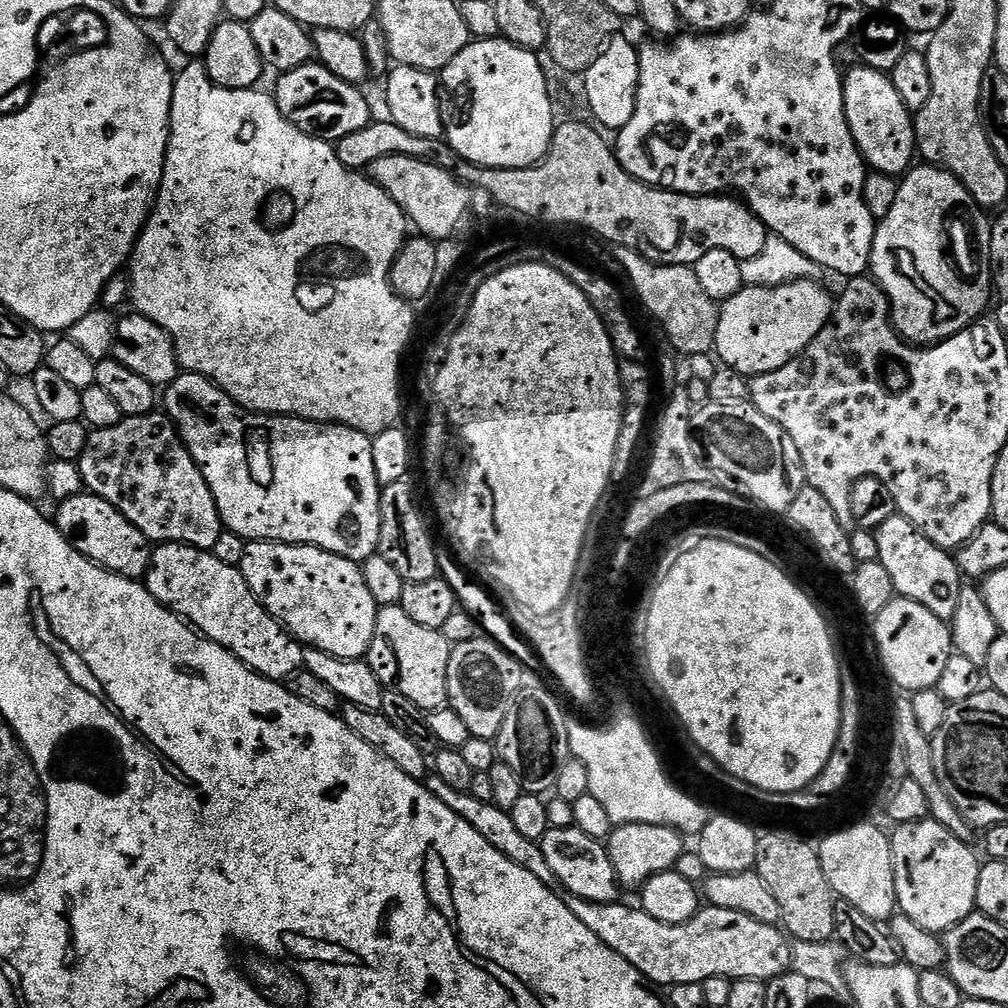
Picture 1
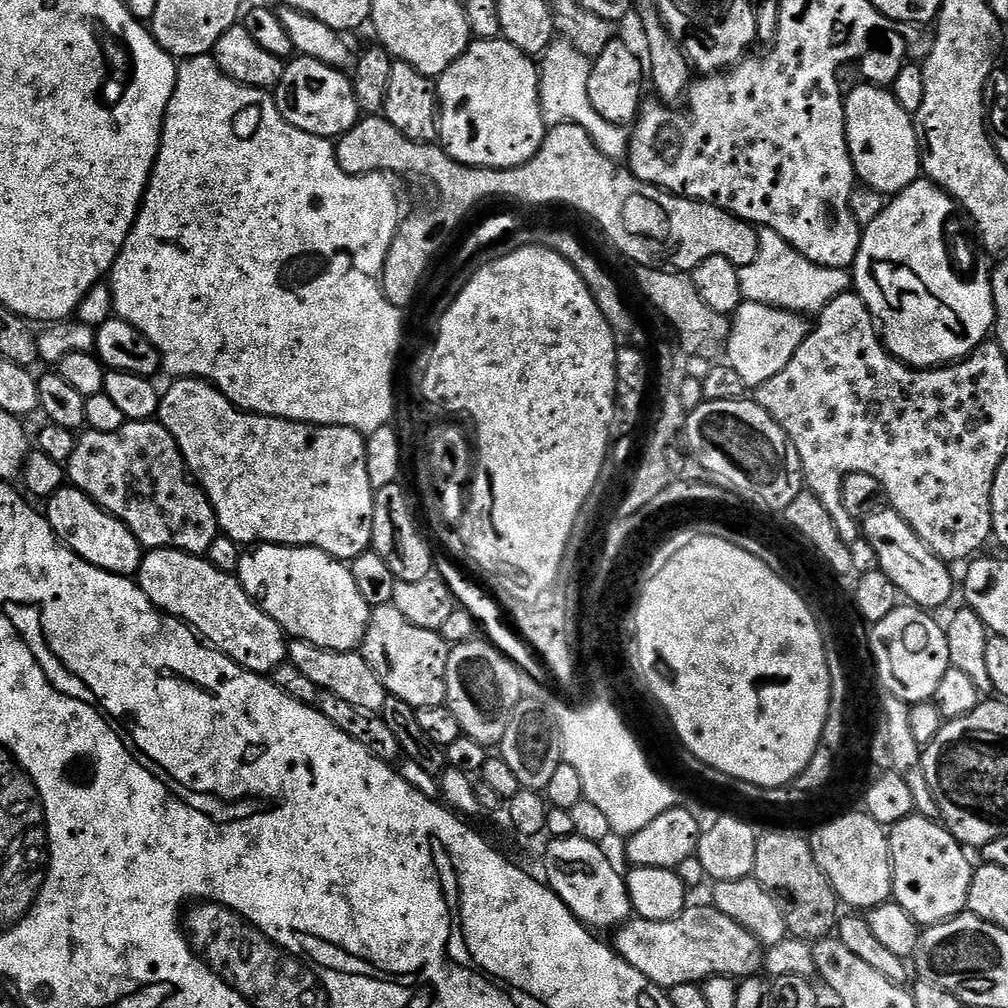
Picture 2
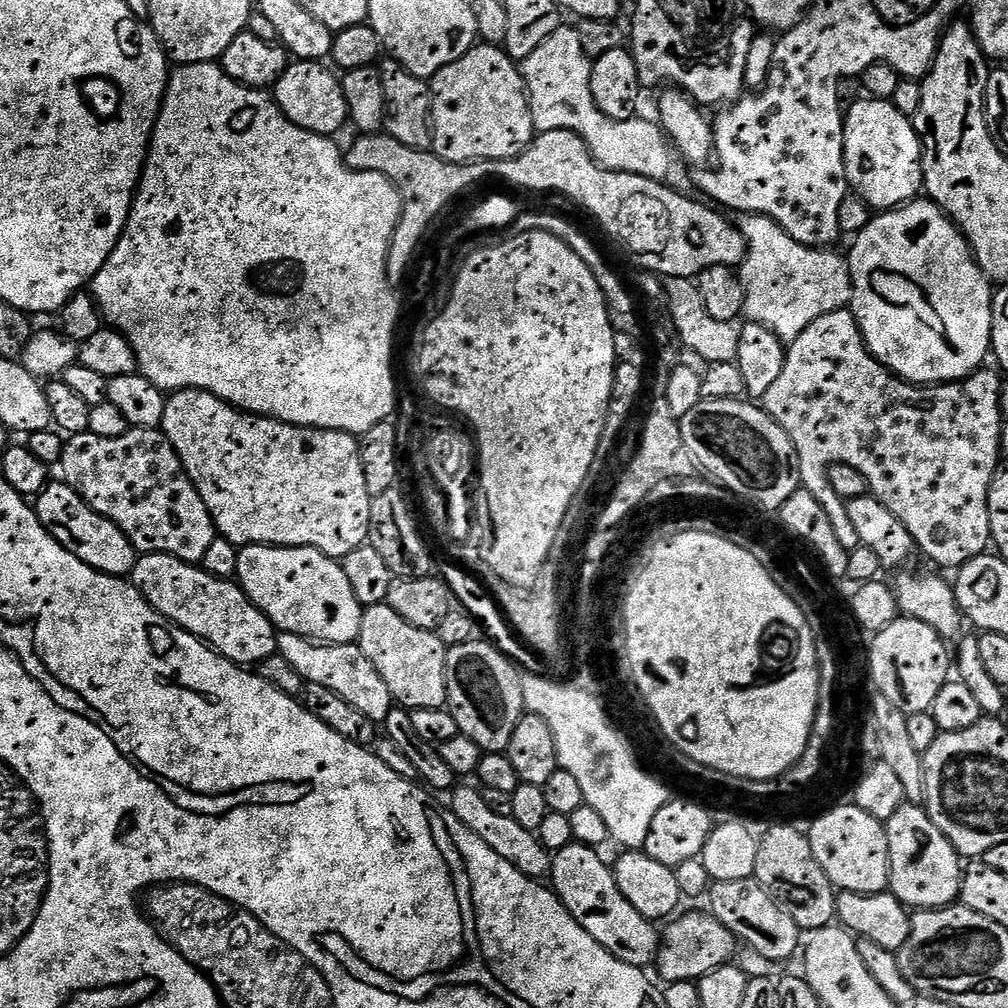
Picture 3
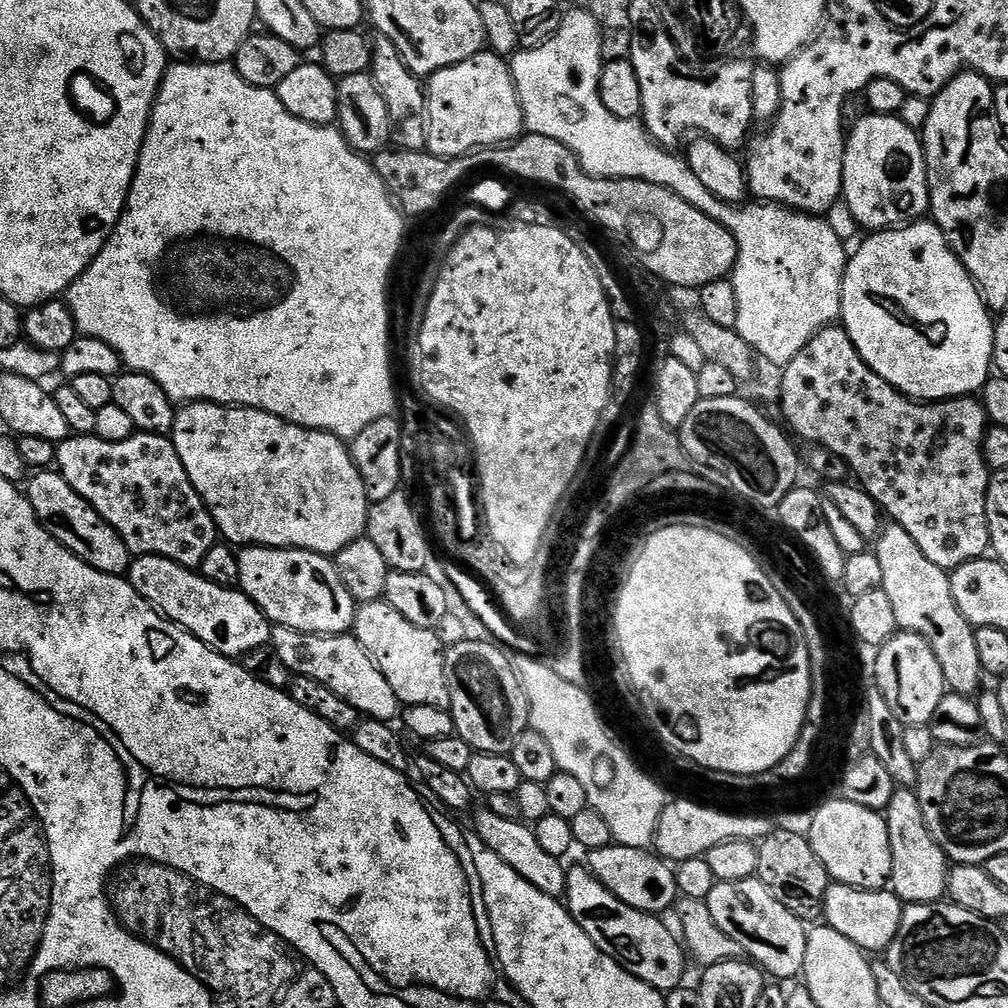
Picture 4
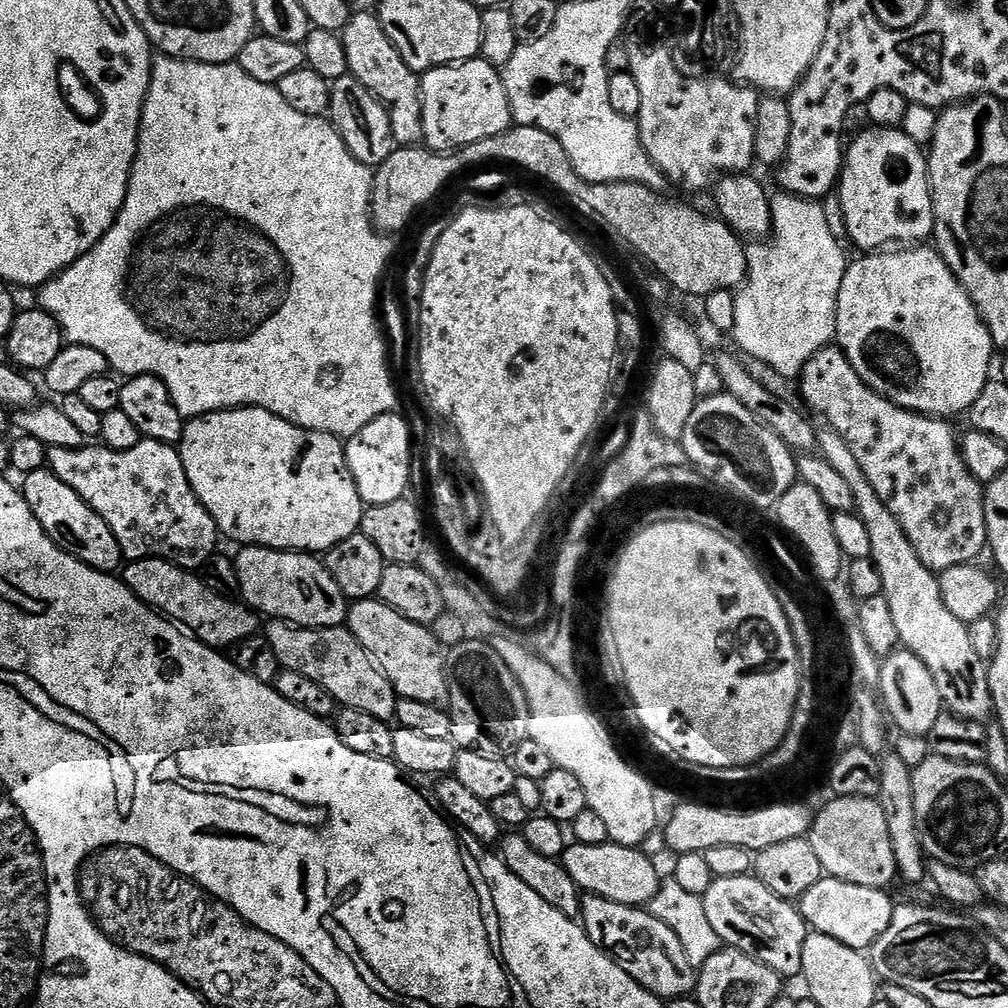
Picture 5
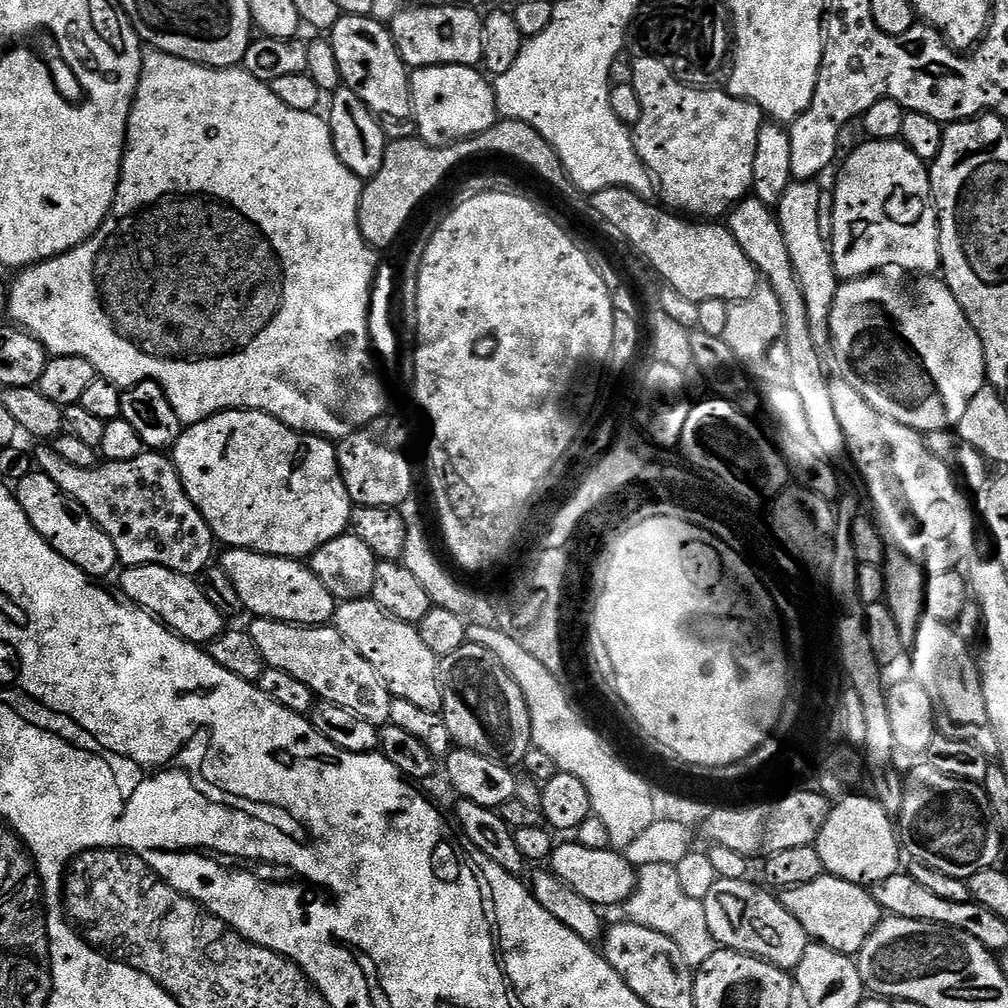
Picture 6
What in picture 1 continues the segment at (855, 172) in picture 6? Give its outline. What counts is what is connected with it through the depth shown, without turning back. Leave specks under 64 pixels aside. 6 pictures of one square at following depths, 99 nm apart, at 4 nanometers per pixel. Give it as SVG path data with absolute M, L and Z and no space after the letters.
M857 66L843 77L844 113L850 134L858 146L864 163L871 171L900 178L913 167L912 155L917 155L916 125L913 113L898 98L891 75L873 68Z

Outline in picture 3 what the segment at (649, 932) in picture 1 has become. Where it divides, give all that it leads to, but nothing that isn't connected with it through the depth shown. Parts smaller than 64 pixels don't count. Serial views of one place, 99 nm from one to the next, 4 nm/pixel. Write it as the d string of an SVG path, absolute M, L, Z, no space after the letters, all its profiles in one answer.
M711 911L688 912L685 916L679 916L671 921L673 924L665 932L663 929L658 940L654 968L660 971L664 982L698 982L706 974L733 963L738 951L736 936L730 930L726 930L726 926L722 926L722 922L718 922L718 918L713 916Z

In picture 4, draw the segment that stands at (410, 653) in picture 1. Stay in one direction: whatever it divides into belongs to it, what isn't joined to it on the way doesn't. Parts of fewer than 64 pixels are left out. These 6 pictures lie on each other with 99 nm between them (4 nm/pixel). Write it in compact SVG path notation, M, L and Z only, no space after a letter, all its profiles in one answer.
M379 599L357 607L352 632L362 650L366 650L366 654L370 654L378 670L382 670L382 678L390 682L401 705L438 706L450 709L452 689L446 682L444 665L446 649L433 629L414 626L414 622L402 618L402 614L394 610L394 606L385 604L383 599Z

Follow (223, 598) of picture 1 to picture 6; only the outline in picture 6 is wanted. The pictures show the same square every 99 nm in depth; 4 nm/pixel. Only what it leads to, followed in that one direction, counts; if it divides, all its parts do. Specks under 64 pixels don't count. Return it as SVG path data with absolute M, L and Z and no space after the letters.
M143 564L125 567L119 573L119 591L137 606L155 616L161 624L171 628L176 635L197 646L207 646L226 631L226 618L202 594L199 583L186 574L178 574L161 564Z

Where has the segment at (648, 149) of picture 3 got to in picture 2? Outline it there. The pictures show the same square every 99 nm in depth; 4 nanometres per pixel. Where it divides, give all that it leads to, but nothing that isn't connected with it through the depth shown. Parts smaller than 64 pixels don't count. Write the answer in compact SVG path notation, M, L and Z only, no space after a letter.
M557 39L544 51L542 59L538 64L540 73L540 105L544 115L545 125L554 124L577 124L590 134L594 146L606 154L606 158L620 162L627 157L628 141L630 132L625 125L606 122L594 105L590 103L588 93L588 75L592 69L592 60L584 56L567 40Z

